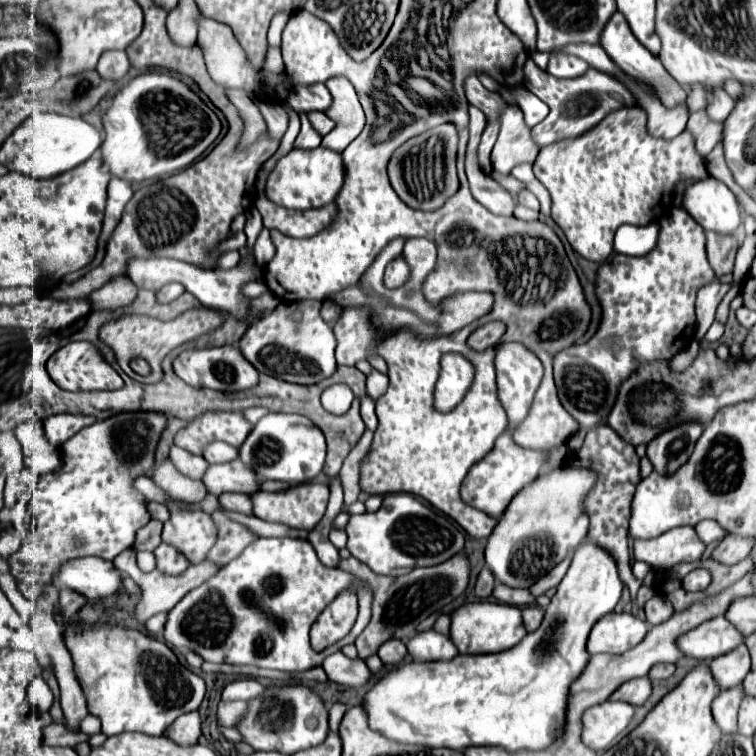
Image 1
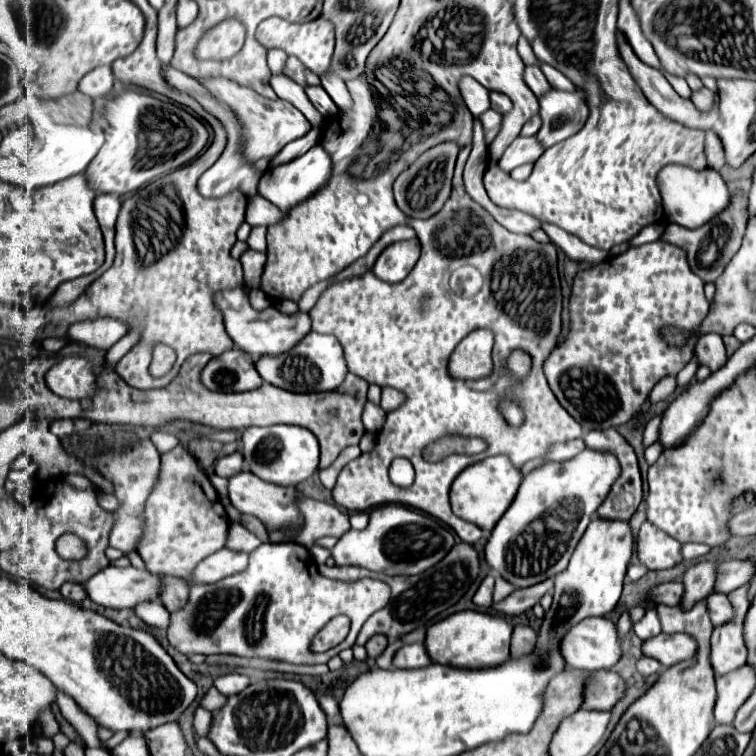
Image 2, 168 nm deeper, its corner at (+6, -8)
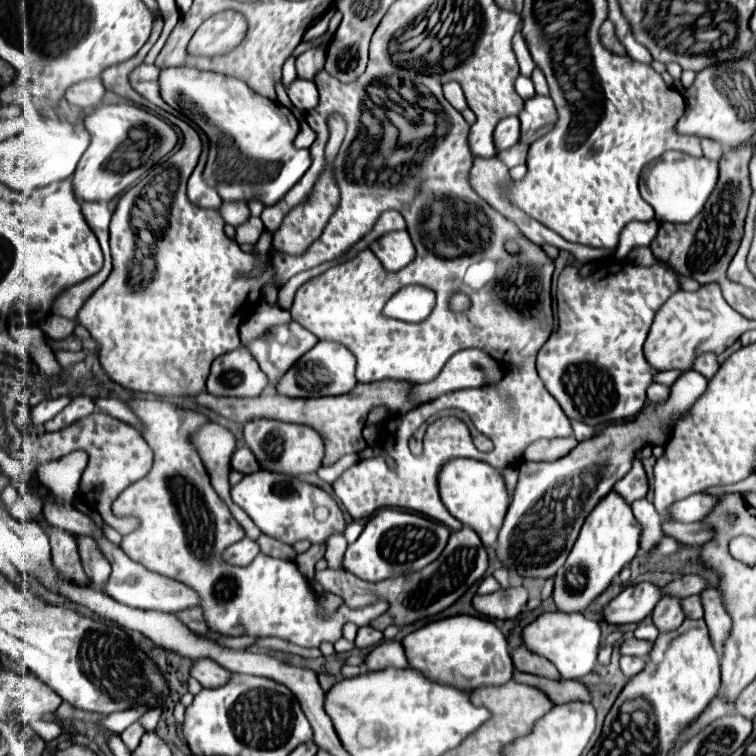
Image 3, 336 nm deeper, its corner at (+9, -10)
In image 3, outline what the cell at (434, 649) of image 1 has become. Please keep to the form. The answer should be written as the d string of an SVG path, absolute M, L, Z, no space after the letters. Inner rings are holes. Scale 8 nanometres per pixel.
M381 642L375 646L363 660L367 670L385 670L385 668L407 668L407 658L401 648L401 642Z

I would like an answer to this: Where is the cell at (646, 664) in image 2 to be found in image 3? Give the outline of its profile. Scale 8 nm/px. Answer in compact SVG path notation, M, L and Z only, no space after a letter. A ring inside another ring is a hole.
M621 656L621 660L619 660L619 668L621 668L621 672L629 678L629 676L639 674L639 672L645 668L645 662L647 662L647 658L637 658L637 656Z

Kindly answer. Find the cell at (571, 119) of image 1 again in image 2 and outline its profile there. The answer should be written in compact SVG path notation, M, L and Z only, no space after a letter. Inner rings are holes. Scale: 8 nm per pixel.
M548 90L540 98L542 128L536 138L544 148L550 148L572 134L580 132L584 120L588 120L588 98L584 90Z

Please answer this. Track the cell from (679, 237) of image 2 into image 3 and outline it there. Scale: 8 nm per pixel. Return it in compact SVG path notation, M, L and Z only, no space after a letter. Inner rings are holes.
M749 142L737 148L727 148L723 152L723 156L719 158L717 188L711 192L705 208L689 224L661 224L655 240L651 242L651 252L655 258L669 262L677 272L695 278L699 284L721 282L725 278L727 266L733 260L743 238L743 222L753 192L749 180L751 156L753 146Z

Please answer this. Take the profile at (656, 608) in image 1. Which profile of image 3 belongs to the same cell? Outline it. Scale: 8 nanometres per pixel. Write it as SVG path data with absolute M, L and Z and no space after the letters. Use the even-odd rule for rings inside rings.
M639 624L635 630L635 638L643 638L643 640L655 640L657 638L657 628L653 624Z

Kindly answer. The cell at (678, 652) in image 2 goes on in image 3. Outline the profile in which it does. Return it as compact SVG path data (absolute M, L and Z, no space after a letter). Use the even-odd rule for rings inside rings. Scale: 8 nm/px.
M629 638L629 640L623 640L623 644L619 646L619 652L621 654L629 654L629 656L647 656L651 646L653 646L651 642Z

